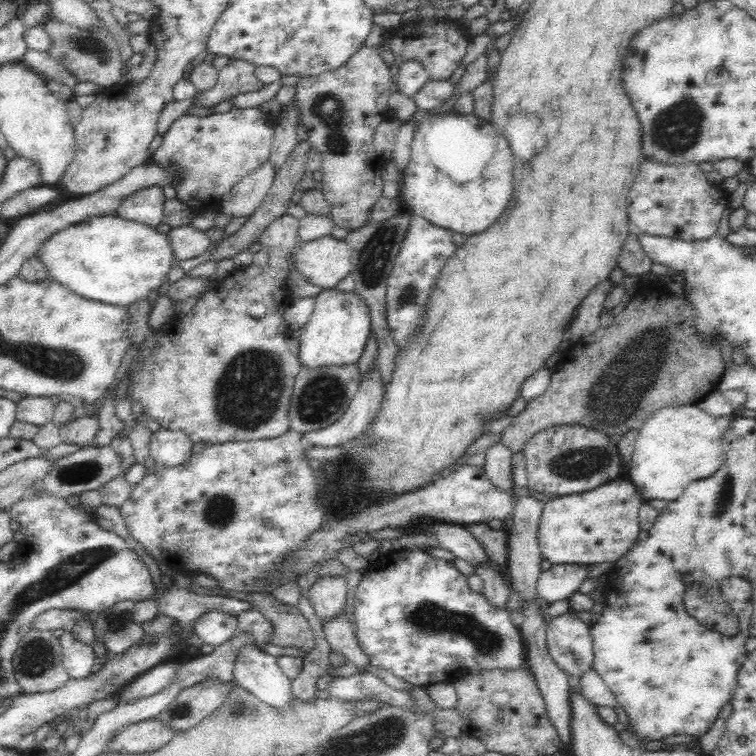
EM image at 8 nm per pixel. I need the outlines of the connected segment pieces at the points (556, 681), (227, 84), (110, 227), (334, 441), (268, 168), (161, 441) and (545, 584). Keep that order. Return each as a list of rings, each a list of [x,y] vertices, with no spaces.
[[[530,604],[528,608],[524,608],[522,613],[525,614],[525,619],[518,627],[525,643],[528,668],[534,674],[534,678],[536,678],[536,683],[542,694],[548,717],[552,721],[552,724],[554,724],[554,727],[556,727],[558,735],[562,737],[565,750],[569,750],[571,738],[570,699],[568,699],[568,696],[570,696],[569,687],[571,684],[569,682],[569,675],[554,663],[553,656],[549,654],[549,649],[547,648],[547,622],[538,615],[539,608],[540,606],[537,604]]]
[[[230,59],[222,70],[217,71],[214,88],[196,94],[201,100],[201,106],[208,108],[232,99],[237,94],[262,90],[264,85],[257,79],[255,68],[256,65],[247,60]]]
[[[107,215],[62,230],[40,246],[36,257],[46,265],[48,276],[70,291],[87,300],[122,307],[145,300],[151,292],[158,291],[168,280],[175,259],[169,234],[134,220]]]
[[[376,366],[364,378],[364,382],[359,383],[358,392],[342,418],[323,430],[302,435],[303,446],[328,448],[328,446],[338,446],[360,437],[374,422],[383,398],[384,390]]]
[[[269,162],[258,171],[240,180],[221,201],[220,211],[235,218],[250,219],[262,204],[273,184],[276,171]]]
[[[161,426],[150,436],[149,456],[156,465],[175,467],[192,455],[191,444],[192,442],[186,434]]]
[[[556,564],[541,572],[536,588],[547,603],[567,599],[588,578],[585,564]]]

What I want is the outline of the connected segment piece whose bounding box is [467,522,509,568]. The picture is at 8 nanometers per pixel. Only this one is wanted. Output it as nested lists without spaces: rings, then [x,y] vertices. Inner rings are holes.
[[[486,522],[468,524],[467,527],[482,546],[487,560],[497,568],[505,568],[509,554],[507,531],[503,528],[495,531]]]

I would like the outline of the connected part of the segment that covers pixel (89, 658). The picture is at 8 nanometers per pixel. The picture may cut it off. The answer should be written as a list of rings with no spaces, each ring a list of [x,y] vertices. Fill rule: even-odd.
[[[64,633],[59,642],[63,649],[62,665],[70,679],[86,679],[92,674],[96,660],[92,644],[86,645],[74,640],[73,633]]]

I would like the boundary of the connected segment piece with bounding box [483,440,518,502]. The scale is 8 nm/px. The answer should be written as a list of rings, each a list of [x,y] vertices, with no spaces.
[[[498,440],[498,442],[492,444],[492,445],[490,445],[490,446],[488,446],[488,448],[486,448],[483,452],[484,452],[484,458],[485,458],[485,462],[484,462],[483,469],[485,470],[486,476],[487,476],[496,486],[498,486],[498,487],[502,488],[502,490],[504,490],[504,491],[510,493],[510,495],[512,495],[512,499],[514,499],[514,502],[515,502],[515,500],[516,500],[518,497],[514,497],[514,494],[512,494],[511,491],[509,492],[509,490],[512,490],[512,486],[514,486],[514,485],[513,485],[514,483],[512,483],[512,473],[511,473],[511,468],[510,468],[510,464],[512,464],[512,462],[511,462],[510,460],[512,460],[513,452],[512,452],[508,447],[506,447],[506,445],[504,445],[504,443],[502,443],[501,440]]]

